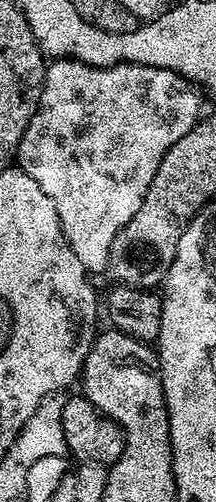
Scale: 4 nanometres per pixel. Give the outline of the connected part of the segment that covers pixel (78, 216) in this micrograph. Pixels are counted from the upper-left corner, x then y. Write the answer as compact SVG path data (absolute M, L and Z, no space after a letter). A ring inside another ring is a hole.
M55 60L46 65L39 105L19 143L17 164L53 202L61 230L88 273L106 273L115 235L141 206L161 158L199 123L199 95L200 89L176 72L144 64L94 68L79 60Z

